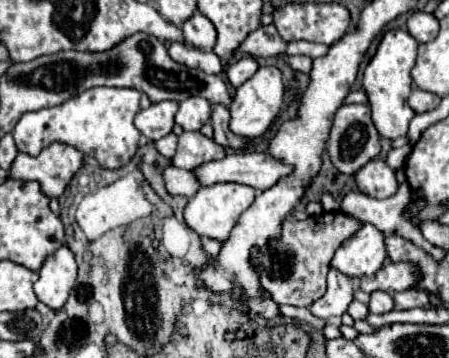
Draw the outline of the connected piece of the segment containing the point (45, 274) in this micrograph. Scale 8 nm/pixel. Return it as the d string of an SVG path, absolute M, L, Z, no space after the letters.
M62 245L56 253L52 253L44 261L40 269L40 279L34 285L34 293L38 301L58 311L64 307L74 283L76 283L76 259L74 253L66 245Z

